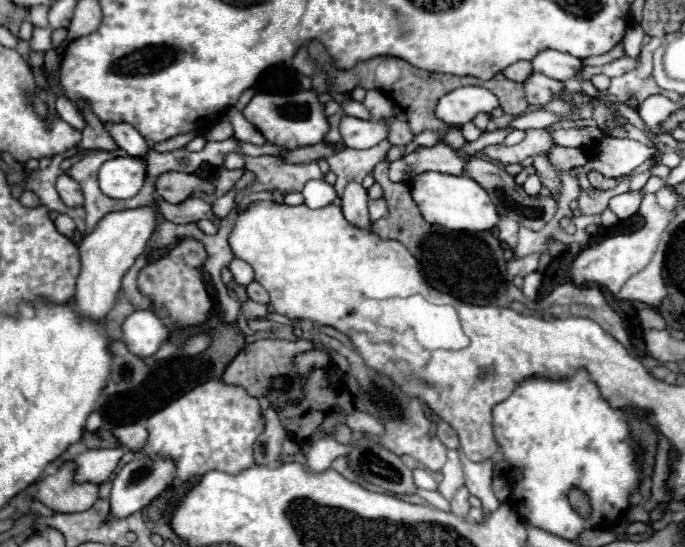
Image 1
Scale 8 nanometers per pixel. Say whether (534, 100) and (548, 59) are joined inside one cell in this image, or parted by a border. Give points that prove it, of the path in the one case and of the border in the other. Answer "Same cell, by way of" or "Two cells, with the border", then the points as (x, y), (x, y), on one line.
Two cells, with the border (534, 71), (541, 72), (541, 74), (545, 74), (545, 76), (548, 76), (549, 78), (564, 81)

